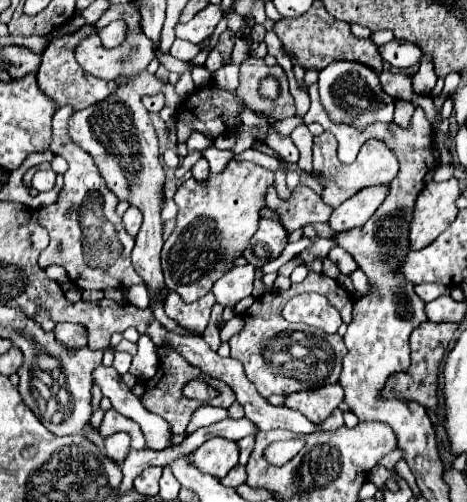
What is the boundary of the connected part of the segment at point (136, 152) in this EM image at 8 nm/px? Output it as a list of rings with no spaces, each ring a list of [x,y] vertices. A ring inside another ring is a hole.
[[[147,69],[139,71],[137,75],[121,75],[115,79],[117,89],[105,97],[103,101],[77,111],[69,121],[69,133],[77,145],[81,145],[93,159],[105,179],[107,187],[121,199],[137,205],[143,211],[143,225],[139,235],[135,237],[133,247],[133,269],[143,279],[145,287],[149,289],[151,301],[155,301],[163,289],[163,271],[159,253],[163,247],[163,183],[165,171],[159,161],[159,143],[155,137],[155,129],[149,119],[149,111],[141,103],[145,93],[160,93],[165,96],[166,106],[177,109],[181,105],[181,98],[175,92],[171,83],[159,81],[155,75],[147,73]]]

